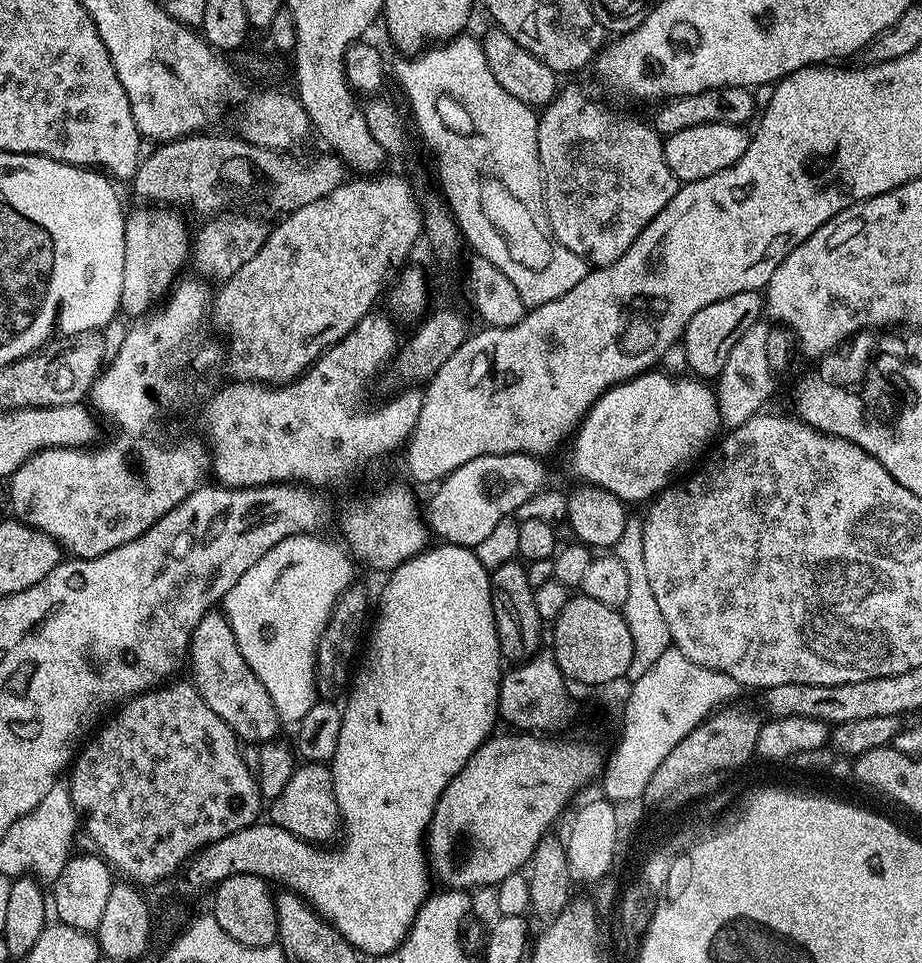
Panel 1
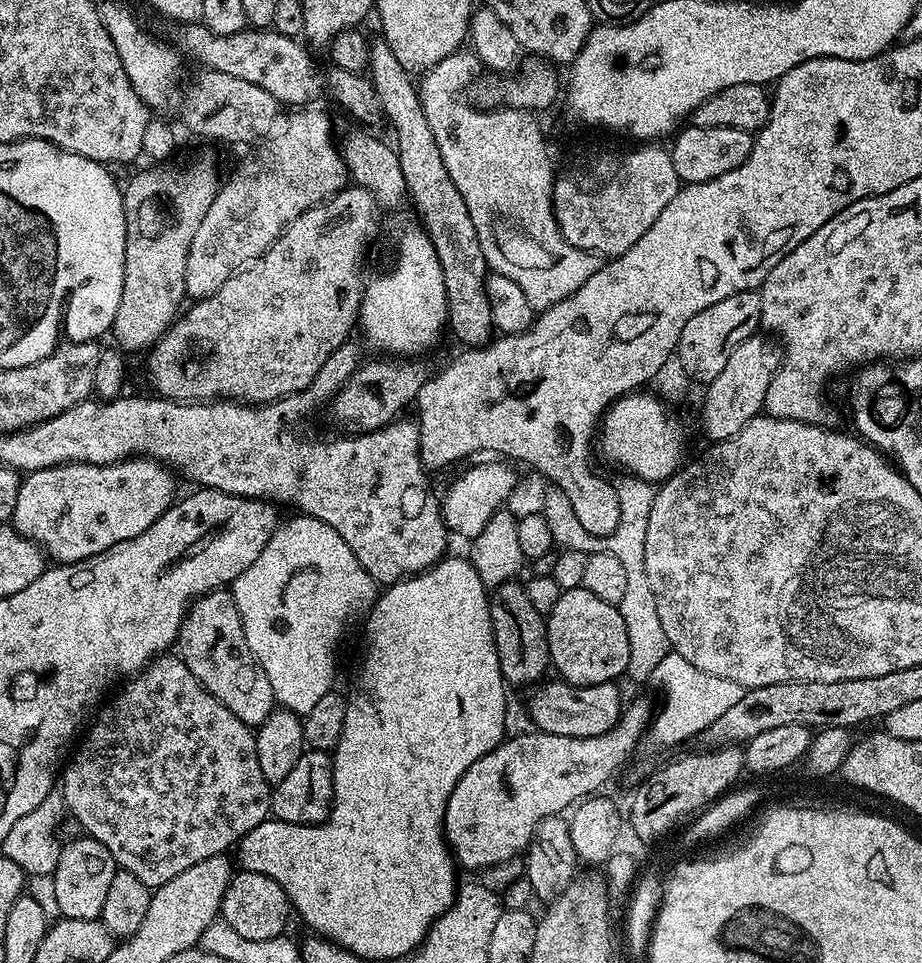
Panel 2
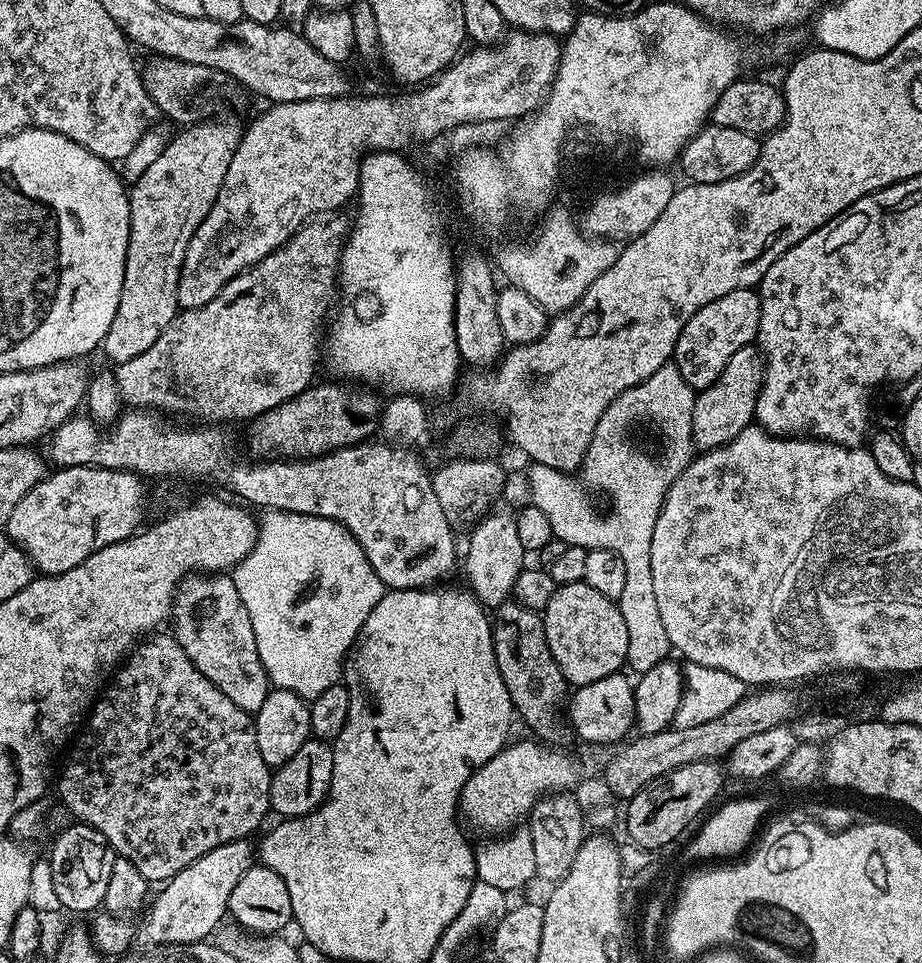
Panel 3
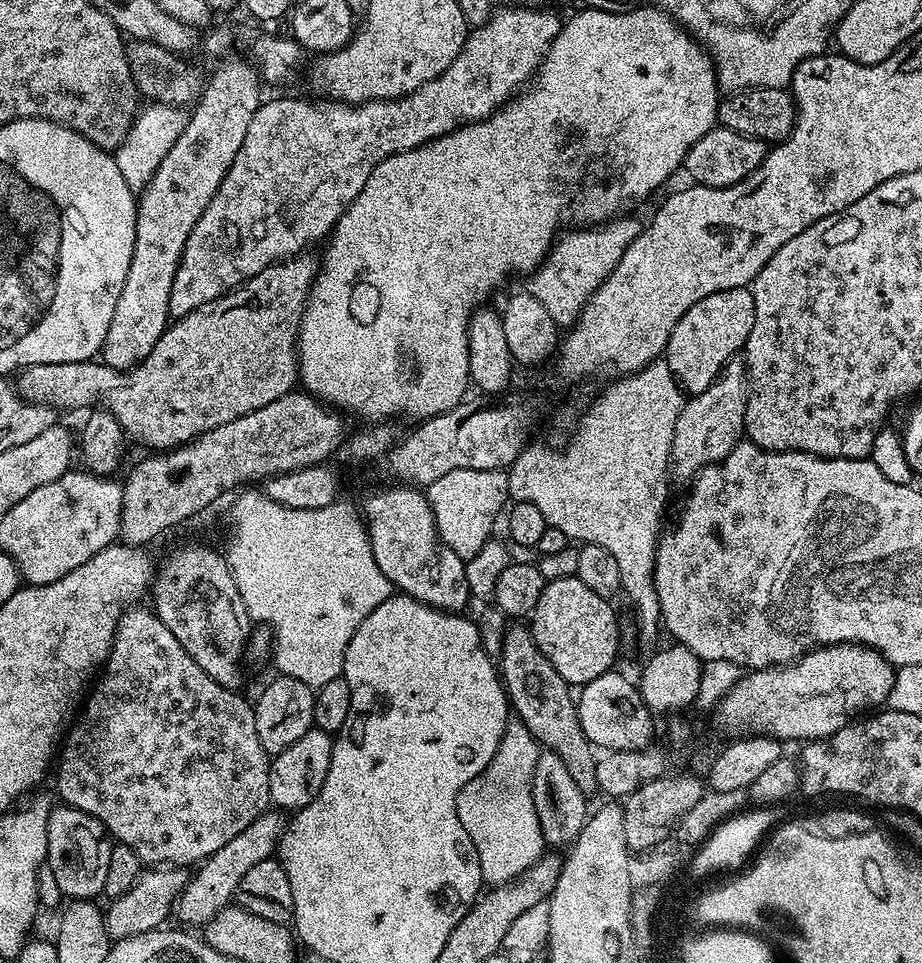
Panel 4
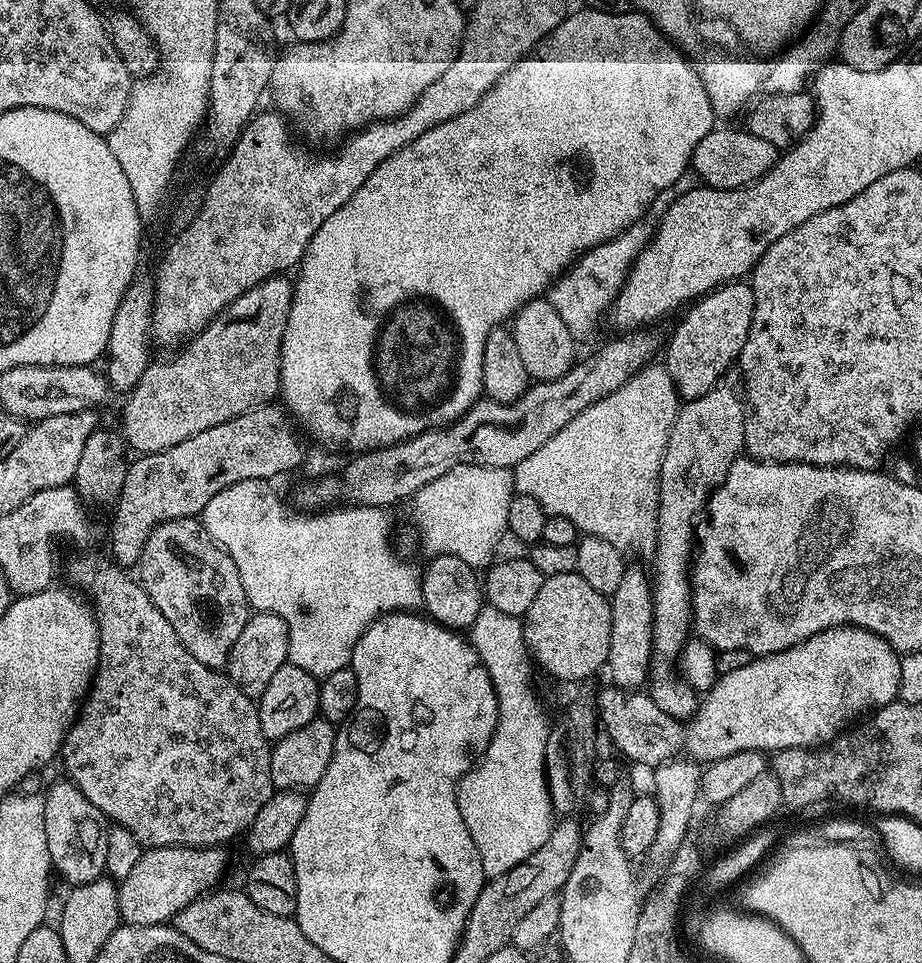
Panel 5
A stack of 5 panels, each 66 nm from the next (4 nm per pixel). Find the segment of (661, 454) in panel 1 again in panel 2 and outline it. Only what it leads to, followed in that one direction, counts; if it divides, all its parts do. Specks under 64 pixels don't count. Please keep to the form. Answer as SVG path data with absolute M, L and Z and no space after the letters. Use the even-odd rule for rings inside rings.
M637 390L612 401L598 425L598 452L635 479L663 482L673 476L682 464L680 424L668 413L669 405L659 395L647 396L646 393ZM639 456L649 456L645 468L640 465Z

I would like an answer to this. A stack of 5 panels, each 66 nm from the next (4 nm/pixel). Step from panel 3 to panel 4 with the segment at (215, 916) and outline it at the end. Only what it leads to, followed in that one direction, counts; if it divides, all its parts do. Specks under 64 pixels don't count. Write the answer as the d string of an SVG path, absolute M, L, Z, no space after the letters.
M265 810L258 818L254 818L254 822L250 822L250 826L246 826L246 830L242 830L242 834L230 838L230 842L226 842L222 850L218 850L203 861L189 875L188 884L180 891L180 896L175 902L174 916L184 923L181 925L208 924L210 918L214 918L219 911L231 905L236 892L240 889L242 874L247 874L254 866L258 866L258 862L273 859L280 842L280 835L284 832L285 823L286 816L283 811Z

